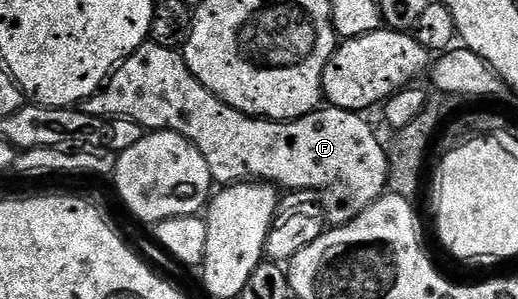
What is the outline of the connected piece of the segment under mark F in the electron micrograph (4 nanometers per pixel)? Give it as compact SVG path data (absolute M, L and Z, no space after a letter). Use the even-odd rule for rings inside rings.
M150 40L138 46L120 66L115 67L105 85L94 96L84 100L81 108L89 116L98 118L128 118L141 124L147 132L172 130L174 134L180 134L195 145L201 156L205 156L211 181L220 187L251 179L278 184L287 192L314 190L321 195L323 213L331 226L343 226L352 222L361 216L361 212L365 212L365 208L382 198L388 189L387 150L384 143L382 146L375 139L375 134L371 131L370 124L363 119L366 117L362 113L327 106L306 114L303 118L292 118L289 122L253 118L250 114L242 114L225 104L216 94L209 93L195 79L180 51L161 48Z

